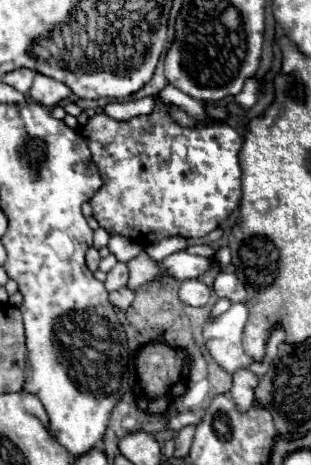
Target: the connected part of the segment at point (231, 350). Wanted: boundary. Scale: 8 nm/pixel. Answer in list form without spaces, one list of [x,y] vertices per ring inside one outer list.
[[[232,304],[232,308],[218,318],[208,318],[204,324],[206,350],[230,374],[252,364],[252,358],[244,352],[238,338],[238,304]]]

